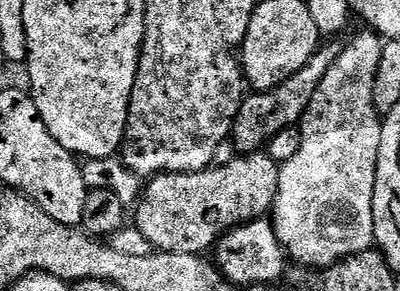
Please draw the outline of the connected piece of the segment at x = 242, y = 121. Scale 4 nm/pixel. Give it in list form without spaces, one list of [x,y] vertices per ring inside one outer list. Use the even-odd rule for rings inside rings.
[[[336,43],[321,44],[306,63],[306,67],[302,67],[302,71],[287,77],[285,81],[278,83],[278,87],[252,91],[245,96],[244,101],[238,107],[238,115],[232,124],[230,138],[237,154],[259,153],[268,146],[278,132],[292,126],[299,126],[300,120],[304,118],[310,107],[310,99],[314,99],[314,91],[318,91],[326,71],[330,71],[330,67],[334,67],[334,59],[338,59],[341,46],[332,44]]]

